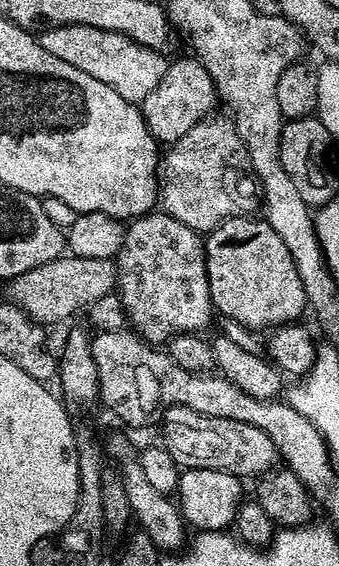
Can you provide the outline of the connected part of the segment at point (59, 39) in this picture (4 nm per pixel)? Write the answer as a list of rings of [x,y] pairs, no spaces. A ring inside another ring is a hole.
[[[85,25],[53,27],[42,32],[38,41],[45,49],[49,49],[49,53],[53,53],[53,57],[61,57],[61,61],[81,69],[81,73],[97,77],[97,81],[109,85],[109,89],[117,89],[117,93],[121,93],[125,101],[136,105],[142,104],[143,99],[157,89],[161,77],[165,77],[165,69],[169,62],[166,54],[137,45],[129,37]]]

